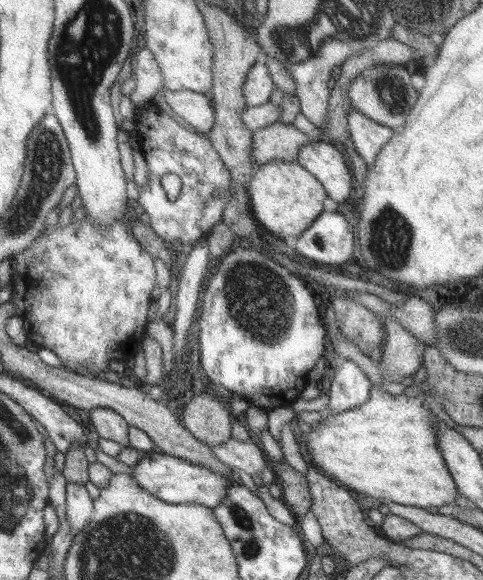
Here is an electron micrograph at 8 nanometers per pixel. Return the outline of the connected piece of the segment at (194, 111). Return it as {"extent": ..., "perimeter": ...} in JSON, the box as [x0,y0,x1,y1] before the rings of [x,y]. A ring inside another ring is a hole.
{"extent":[164,89,215,135],"perimeter":[[[164,89],[164,100],[168,103],[170,108],[180,117],[182,117],[187,123],[192,125],[200,133],[205,135],[212,130],[212,126],[215,124],[215,112],[211,99],[208,95],[202,95],[192,90],[178,90],[178,92],[172,92],[172,90]]]}

